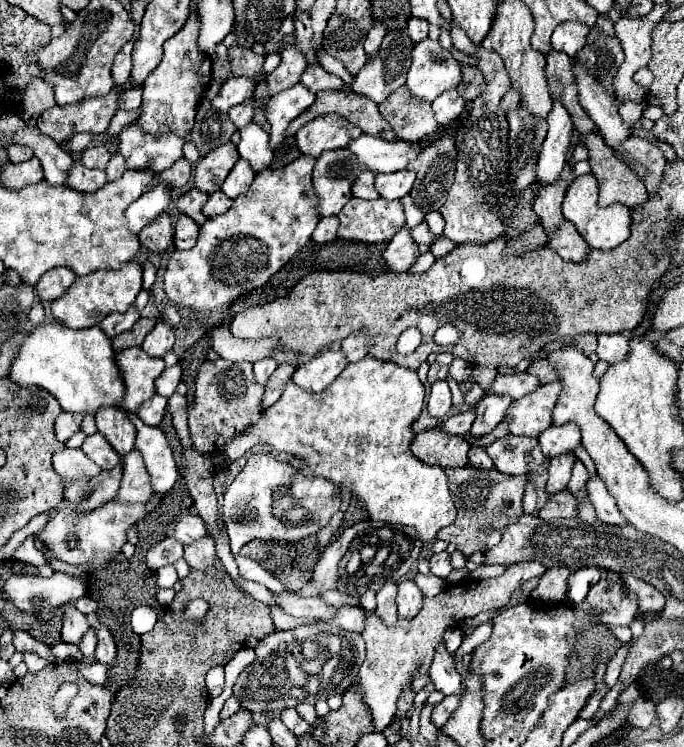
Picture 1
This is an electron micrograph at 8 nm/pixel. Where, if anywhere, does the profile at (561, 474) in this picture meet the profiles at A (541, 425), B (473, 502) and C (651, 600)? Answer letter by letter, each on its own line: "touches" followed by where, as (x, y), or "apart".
A: apart
B: apart
C: apart

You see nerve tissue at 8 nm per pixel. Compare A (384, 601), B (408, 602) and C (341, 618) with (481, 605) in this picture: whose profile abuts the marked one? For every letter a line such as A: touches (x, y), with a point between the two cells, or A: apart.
A: touches (384, 620)
B: touches (415, 613)
C: touches (363, 620)

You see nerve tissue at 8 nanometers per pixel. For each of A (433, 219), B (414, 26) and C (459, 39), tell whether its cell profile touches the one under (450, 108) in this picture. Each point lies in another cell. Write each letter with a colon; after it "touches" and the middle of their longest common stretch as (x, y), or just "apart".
A: apart
B: apart
C: apart

